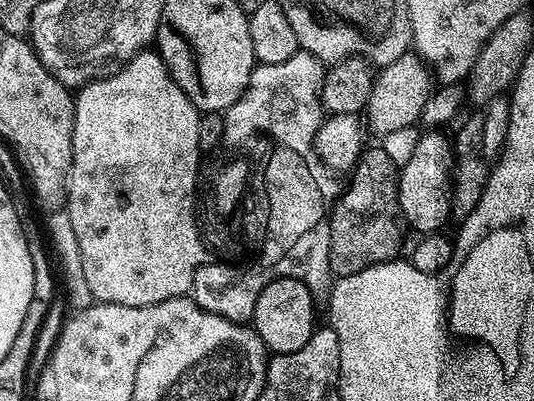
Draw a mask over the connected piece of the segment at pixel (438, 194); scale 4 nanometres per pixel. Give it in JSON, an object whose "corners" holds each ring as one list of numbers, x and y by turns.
{"corners":[[438,130,422,134,412,158,401,166,398,174,398,197,403,221,418,234,434,234,450,220,450,173,452,171,452,144]]}

